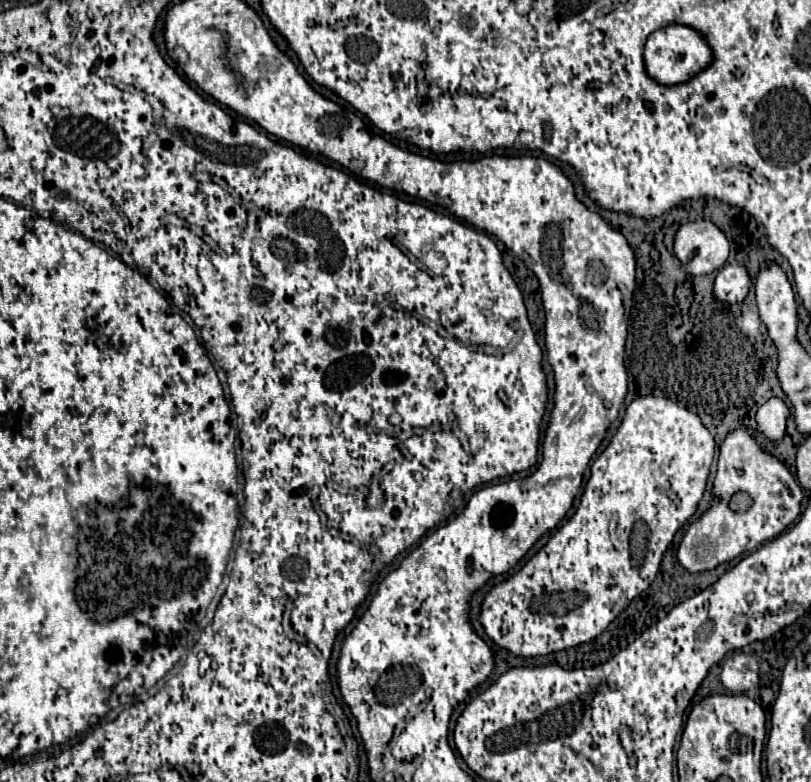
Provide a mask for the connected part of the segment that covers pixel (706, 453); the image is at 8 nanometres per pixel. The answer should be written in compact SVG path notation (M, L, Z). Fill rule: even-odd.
M636 398L626 408L626 416L608 448L592 464L590 480L576 514L530 562L526 562L518 574L486 594L482 604L484 612L480 616L486 634L498 646L518 656L544 656L596 638L638 594L650 586L650 578L654 582L662 556L672 544L674 534L694 516L698 502L702 500L714 448L712 434L702 426L696 414L666 398ZM614 518L616 530L610 526ZM580 574L590 574L590 582L578 582Z

